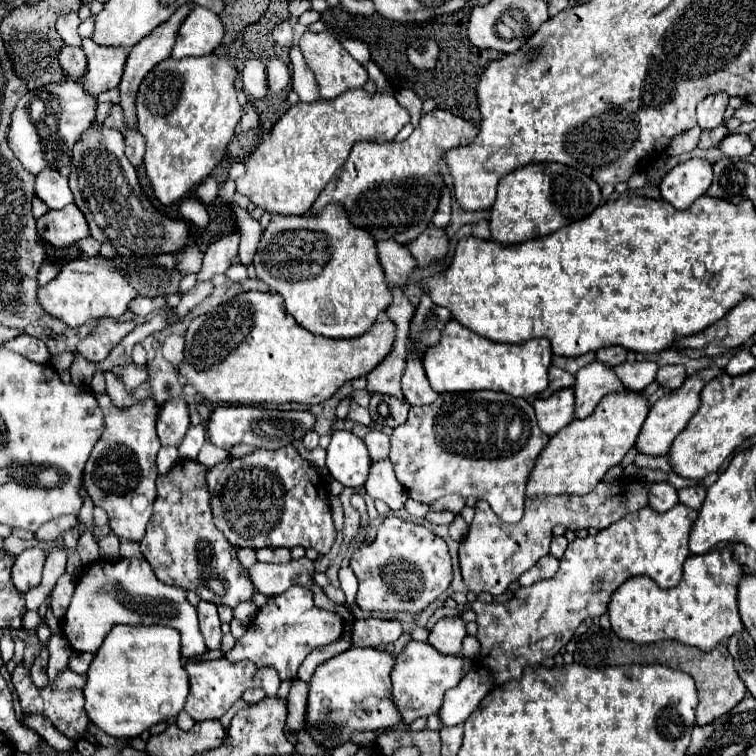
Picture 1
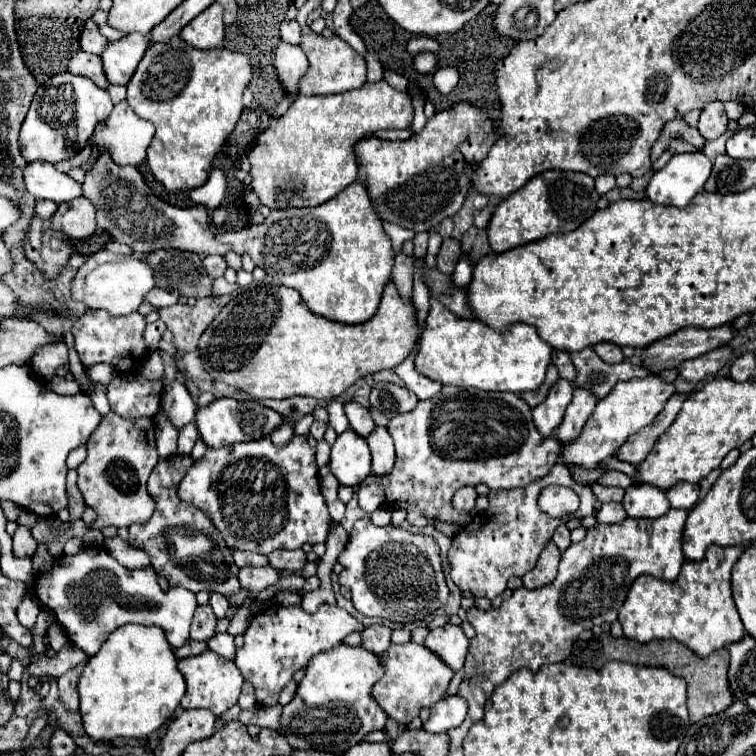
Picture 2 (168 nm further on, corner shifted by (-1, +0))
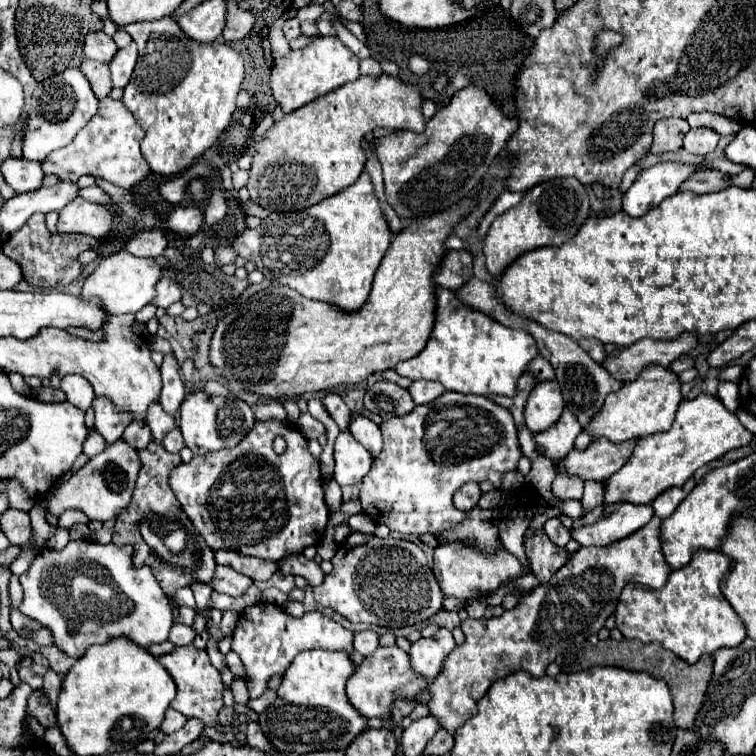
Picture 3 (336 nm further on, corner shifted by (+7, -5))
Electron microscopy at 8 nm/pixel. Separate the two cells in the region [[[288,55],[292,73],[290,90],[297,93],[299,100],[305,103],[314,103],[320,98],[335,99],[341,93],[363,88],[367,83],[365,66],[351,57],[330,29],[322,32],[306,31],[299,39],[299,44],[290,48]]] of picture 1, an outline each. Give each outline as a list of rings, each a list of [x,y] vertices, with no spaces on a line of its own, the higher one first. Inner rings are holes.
[[[326,29],[322,32],[311,32],[308,30],[299,39],[298,47],[309,69],[314,73],[322,99],[335,99],[341,93],[363,88],[363,85],[367,83],[368,73],[365,66],[358,63],[354,57],[351,57],[343,44],[339,42],[339,38],[334,31]]]
[[[298,45],[292,46],[288,55],[292,73],[290,90],[299,95],[299,100],[314,103],[321,98],[314,73],[309,69]]]

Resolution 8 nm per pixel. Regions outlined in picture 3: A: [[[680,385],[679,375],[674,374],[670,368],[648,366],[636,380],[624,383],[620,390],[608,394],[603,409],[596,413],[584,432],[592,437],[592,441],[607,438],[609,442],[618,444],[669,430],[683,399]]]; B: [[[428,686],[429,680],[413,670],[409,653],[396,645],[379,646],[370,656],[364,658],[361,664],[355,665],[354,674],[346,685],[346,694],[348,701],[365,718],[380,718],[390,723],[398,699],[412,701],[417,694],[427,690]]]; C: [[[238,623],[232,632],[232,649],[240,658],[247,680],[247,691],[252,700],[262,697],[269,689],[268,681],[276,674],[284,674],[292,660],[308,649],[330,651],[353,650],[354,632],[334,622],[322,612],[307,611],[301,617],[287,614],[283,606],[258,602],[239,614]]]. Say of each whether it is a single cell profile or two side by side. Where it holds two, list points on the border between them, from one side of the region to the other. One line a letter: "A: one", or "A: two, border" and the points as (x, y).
A: one
B: one
C: one

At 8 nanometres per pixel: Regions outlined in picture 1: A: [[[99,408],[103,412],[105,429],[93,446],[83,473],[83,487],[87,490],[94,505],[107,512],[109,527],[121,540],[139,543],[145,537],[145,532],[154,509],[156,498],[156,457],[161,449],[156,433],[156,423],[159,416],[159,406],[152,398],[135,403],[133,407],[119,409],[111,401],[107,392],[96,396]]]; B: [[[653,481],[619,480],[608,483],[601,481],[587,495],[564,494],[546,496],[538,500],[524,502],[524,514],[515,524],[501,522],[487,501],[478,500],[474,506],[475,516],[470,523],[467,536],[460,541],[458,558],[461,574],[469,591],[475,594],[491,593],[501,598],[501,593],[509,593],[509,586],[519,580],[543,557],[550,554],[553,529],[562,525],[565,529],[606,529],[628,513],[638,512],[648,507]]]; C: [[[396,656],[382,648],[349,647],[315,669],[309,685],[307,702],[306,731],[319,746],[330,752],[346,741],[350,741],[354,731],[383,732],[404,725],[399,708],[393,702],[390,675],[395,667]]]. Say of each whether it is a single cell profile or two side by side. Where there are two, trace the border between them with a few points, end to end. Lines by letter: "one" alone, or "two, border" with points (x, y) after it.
A: one
B: one
C: one

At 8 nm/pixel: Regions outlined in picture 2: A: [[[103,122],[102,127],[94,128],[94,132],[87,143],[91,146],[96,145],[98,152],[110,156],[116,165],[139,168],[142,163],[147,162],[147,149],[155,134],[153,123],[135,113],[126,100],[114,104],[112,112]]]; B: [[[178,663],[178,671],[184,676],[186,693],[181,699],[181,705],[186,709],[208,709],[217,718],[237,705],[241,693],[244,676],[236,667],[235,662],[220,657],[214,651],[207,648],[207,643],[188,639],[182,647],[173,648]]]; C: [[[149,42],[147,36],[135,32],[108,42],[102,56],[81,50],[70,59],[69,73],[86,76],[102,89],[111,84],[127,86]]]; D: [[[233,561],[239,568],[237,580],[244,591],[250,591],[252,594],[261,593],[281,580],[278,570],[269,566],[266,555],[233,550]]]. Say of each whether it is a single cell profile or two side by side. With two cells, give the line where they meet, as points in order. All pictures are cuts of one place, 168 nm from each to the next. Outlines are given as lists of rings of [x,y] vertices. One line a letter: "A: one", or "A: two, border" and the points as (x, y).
A: one
B: two, border (207, 648), (192, 655), (178, 660)
C: two, border (101, 56), (105, 76), (111, 83)
D: two, border (268, 566), (247, 565), (239, 568)

